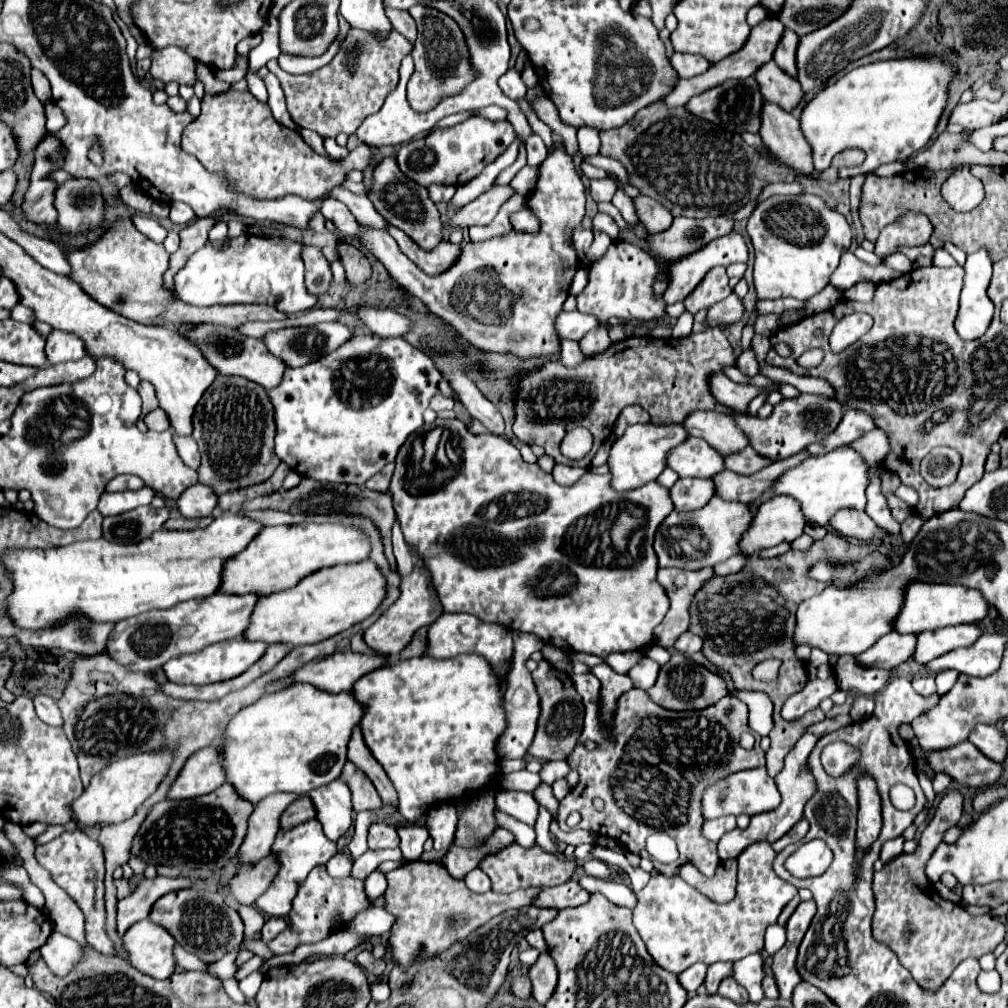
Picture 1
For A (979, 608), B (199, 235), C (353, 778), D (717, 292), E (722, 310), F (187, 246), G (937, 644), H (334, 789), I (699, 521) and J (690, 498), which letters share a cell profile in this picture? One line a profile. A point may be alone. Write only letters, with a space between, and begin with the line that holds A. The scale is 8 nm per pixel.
A
B F
C
D
E
G
H
I
J

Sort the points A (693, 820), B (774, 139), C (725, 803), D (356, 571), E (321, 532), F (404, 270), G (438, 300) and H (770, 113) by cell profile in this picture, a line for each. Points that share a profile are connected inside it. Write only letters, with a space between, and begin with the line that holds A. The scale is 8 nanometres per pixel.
A
B H
C
D
E
F G

